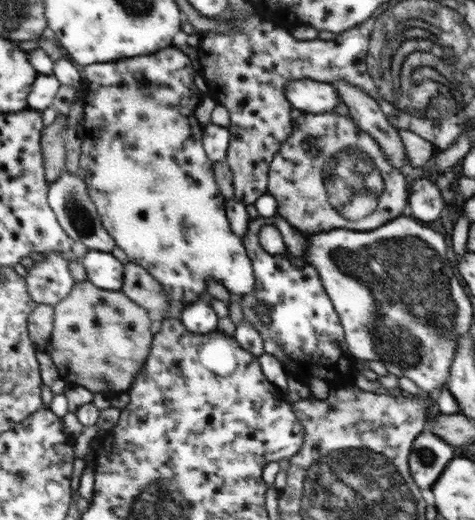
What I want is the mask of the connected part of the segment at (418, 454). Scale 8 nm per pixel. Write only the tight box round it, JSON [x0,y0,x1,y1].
[408,431,456,490]

